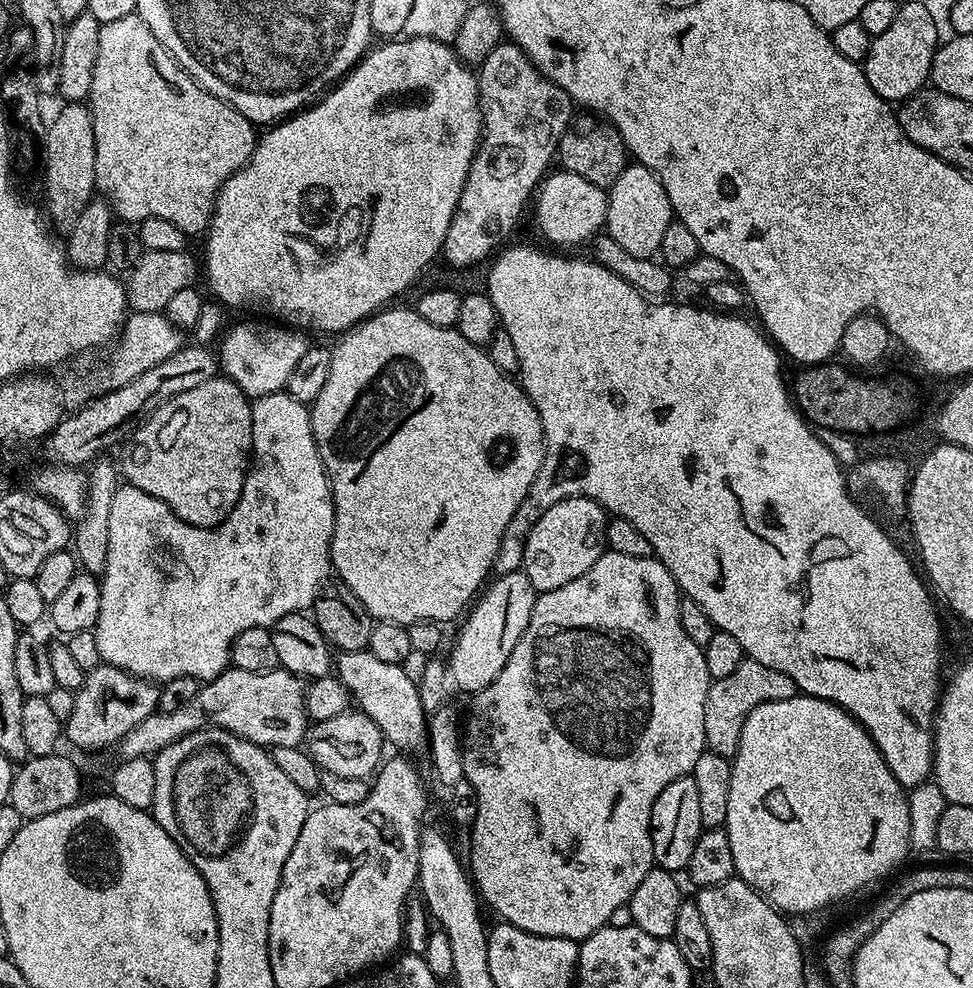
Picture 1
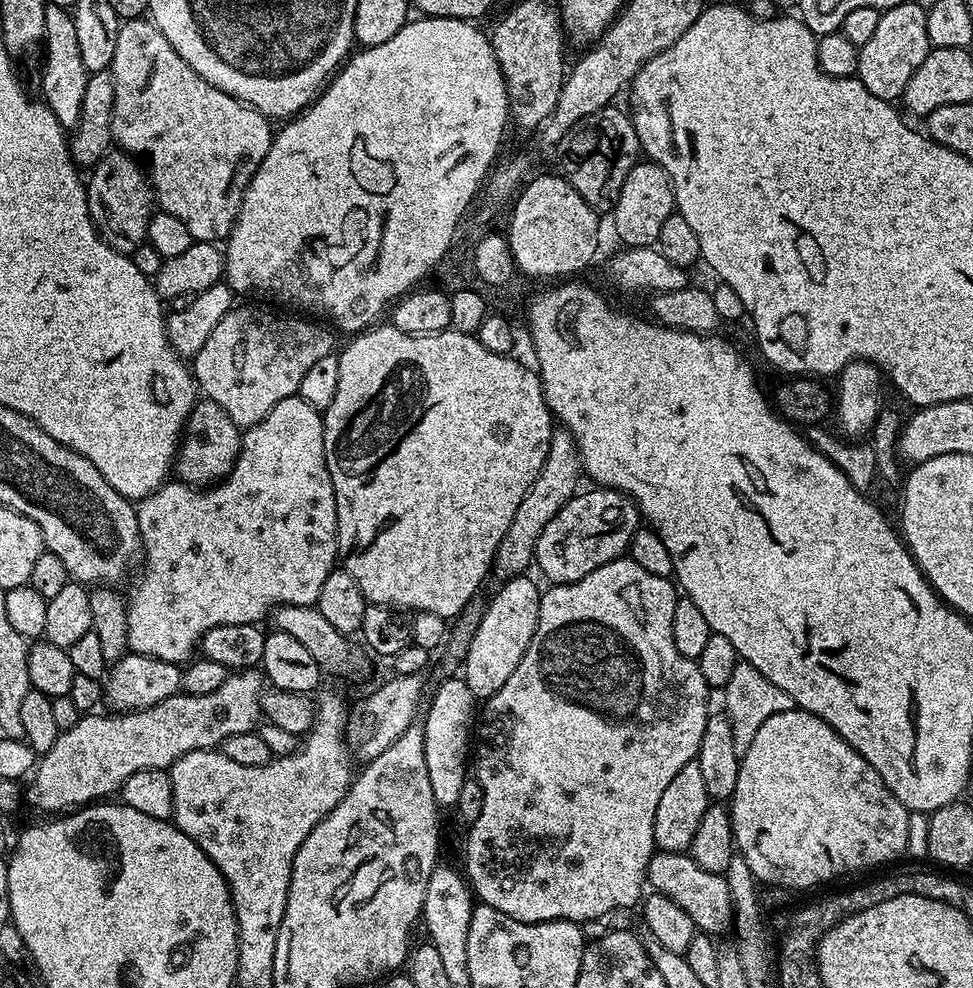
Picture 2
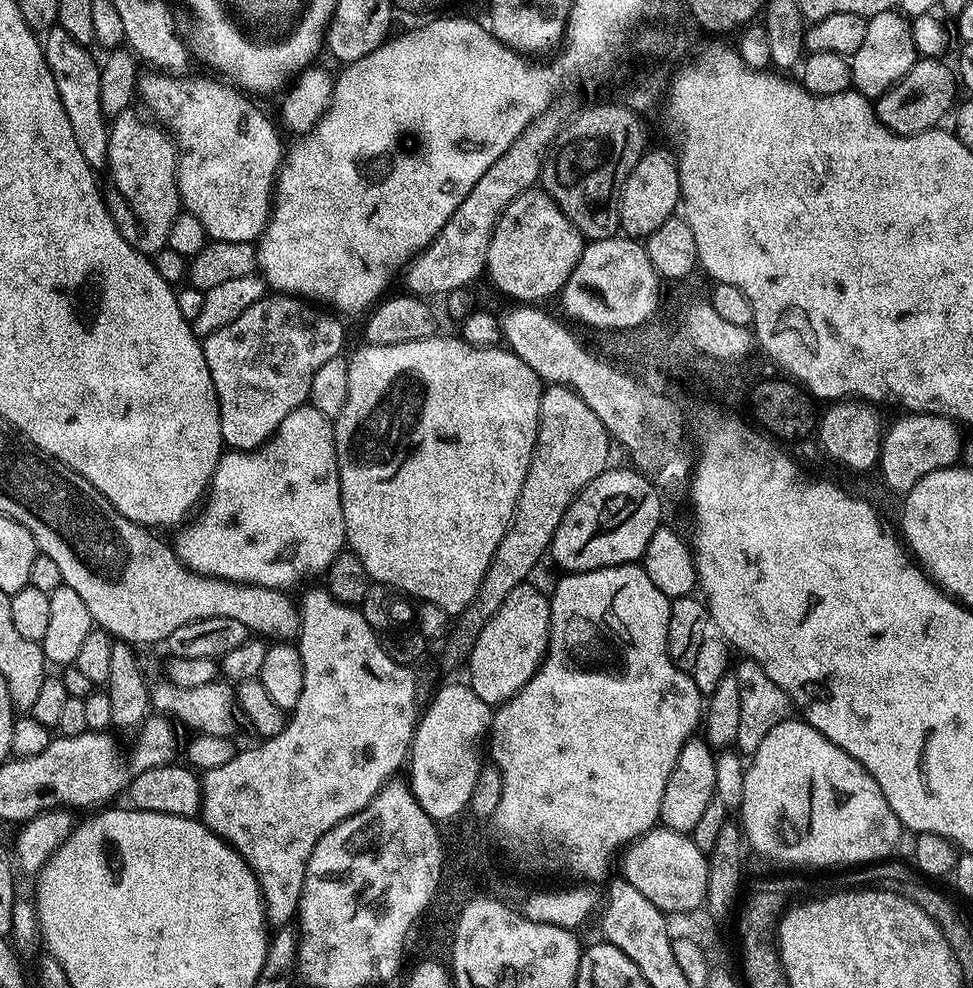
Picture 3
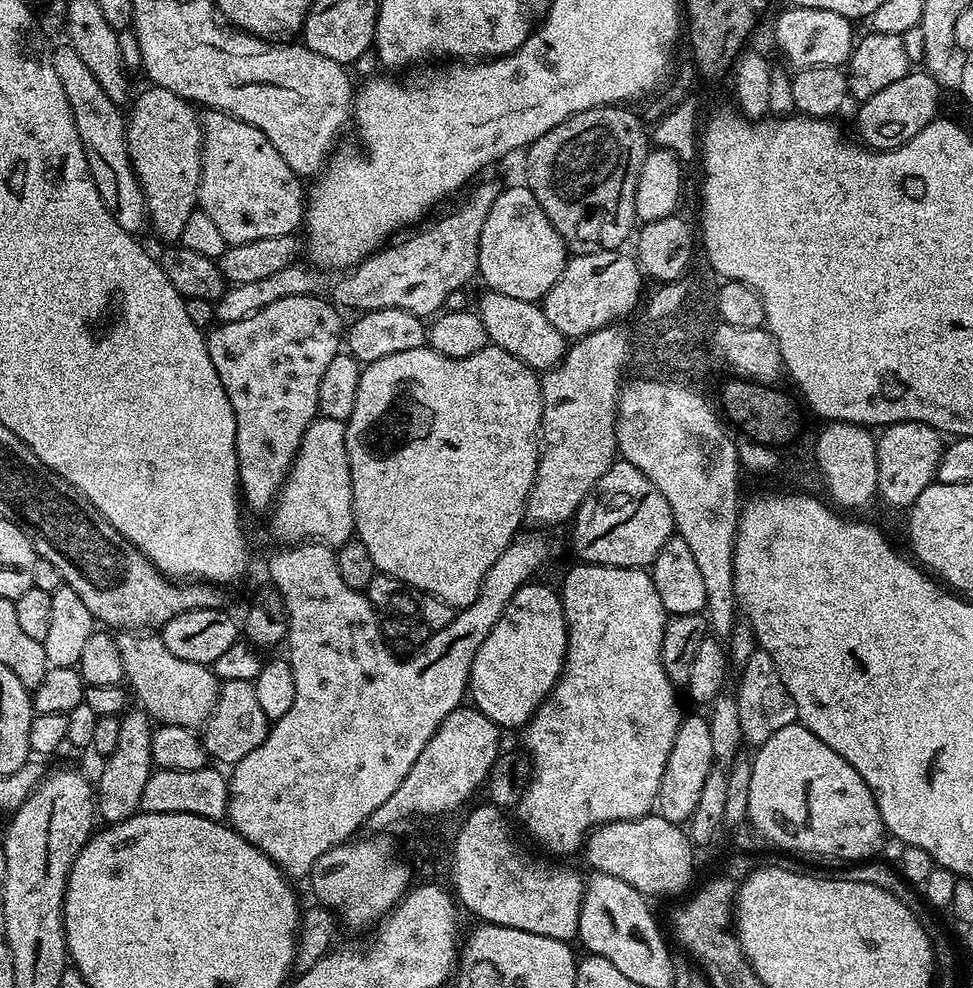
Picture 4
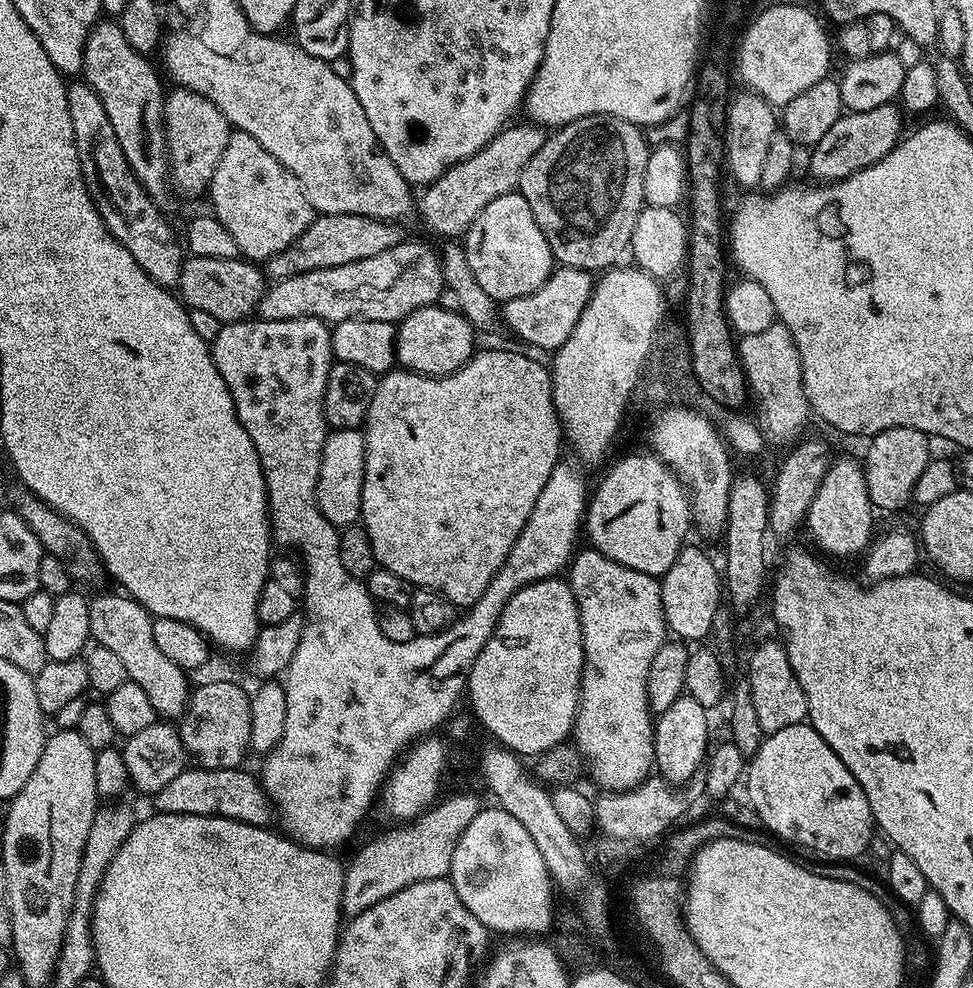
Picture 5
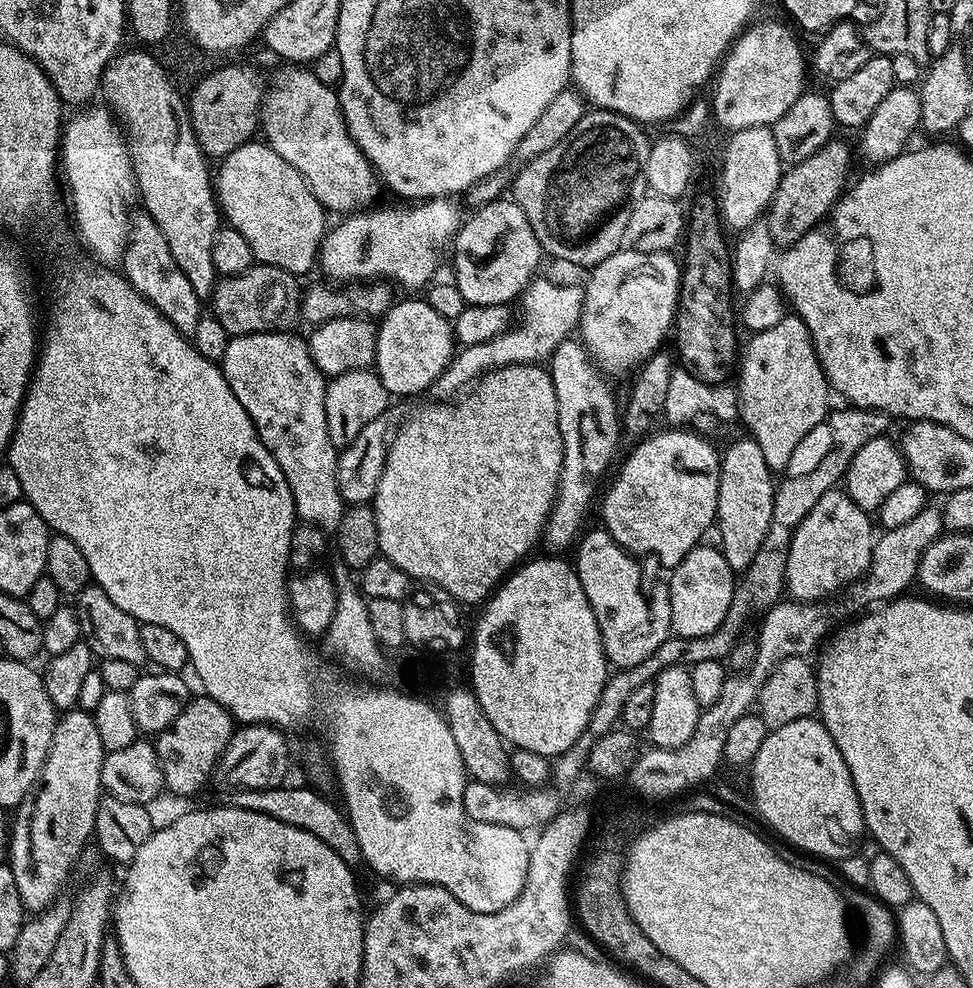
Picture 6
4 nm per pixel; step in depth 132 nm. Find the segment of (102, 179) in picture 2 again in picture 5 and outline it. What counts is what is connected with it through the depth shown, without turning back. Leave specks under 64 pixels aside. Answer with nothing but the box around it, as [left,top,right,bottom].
[164,86,234,196]

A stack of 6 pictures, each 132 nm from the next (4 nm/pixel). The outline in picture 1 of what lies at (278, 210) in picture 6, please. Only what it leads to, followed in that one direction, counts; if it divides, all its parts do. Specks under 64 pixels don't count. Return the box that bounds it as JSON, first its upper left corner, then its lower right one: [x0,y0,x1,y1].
[86,12,258,238]

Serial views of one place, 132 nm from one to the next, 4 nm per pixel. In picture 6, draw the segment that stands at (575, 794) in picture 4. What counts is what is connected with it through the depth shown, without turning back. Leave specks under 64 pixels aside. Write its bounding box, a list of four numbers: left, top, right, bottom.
[574,526,673,669]

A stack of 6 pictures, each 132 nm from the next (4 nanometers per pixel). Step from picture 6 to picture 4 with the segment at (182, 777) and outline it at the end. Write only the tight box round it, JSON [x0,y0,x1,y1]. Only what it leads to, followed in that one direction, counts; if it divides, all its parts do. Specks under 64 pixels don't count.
[202,681,270,766]

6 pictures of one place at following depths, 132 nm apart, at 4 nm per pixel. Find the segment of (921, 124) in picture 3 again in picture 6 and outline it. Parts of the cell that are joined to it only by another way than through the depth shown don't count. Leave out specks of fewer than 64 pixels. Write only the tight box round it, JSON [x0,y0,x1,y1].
[766,138,854,246]

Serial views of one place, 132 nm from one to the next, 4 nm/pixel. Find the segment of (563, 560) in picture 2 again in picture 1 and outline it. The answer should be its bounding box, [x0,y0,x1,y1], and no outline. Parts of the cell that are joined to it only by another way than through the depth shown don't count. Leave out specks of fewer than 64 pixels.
[522,496,609,593]

